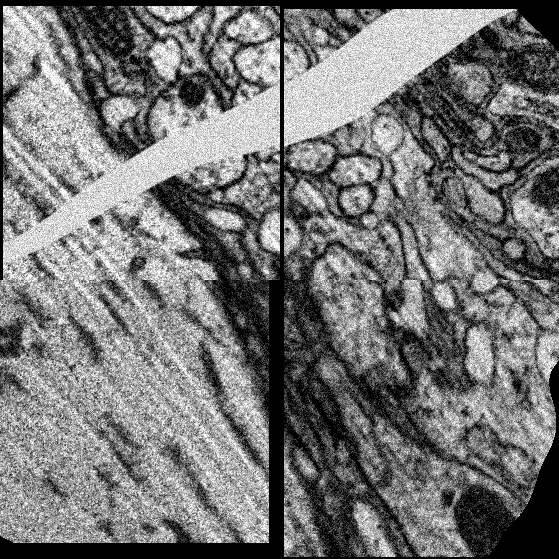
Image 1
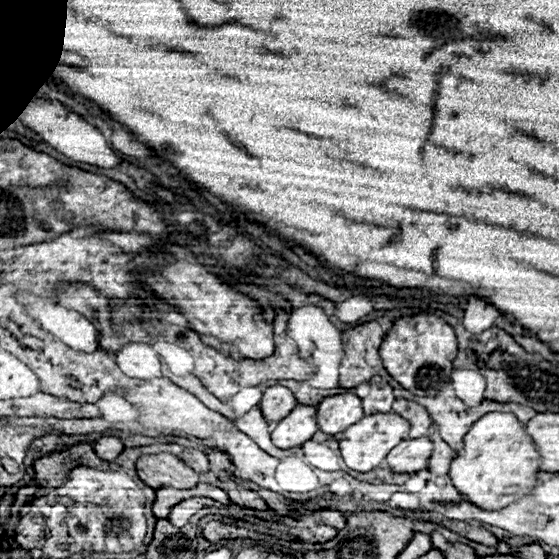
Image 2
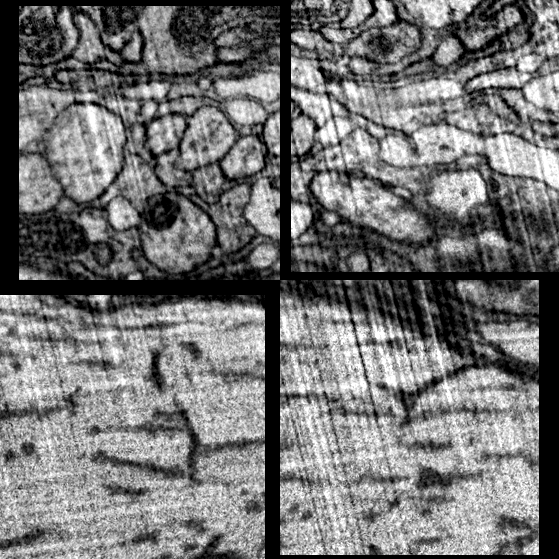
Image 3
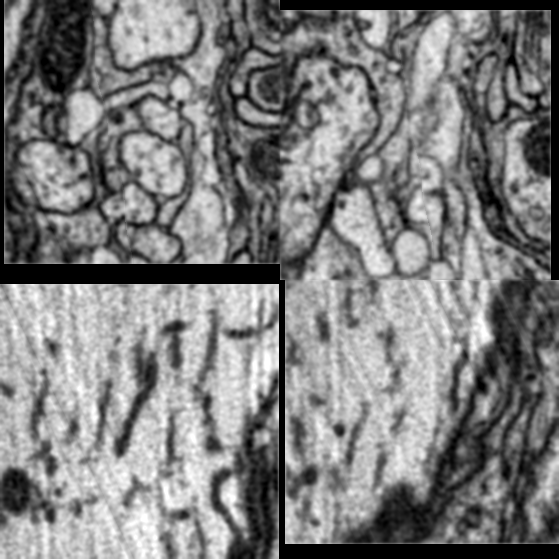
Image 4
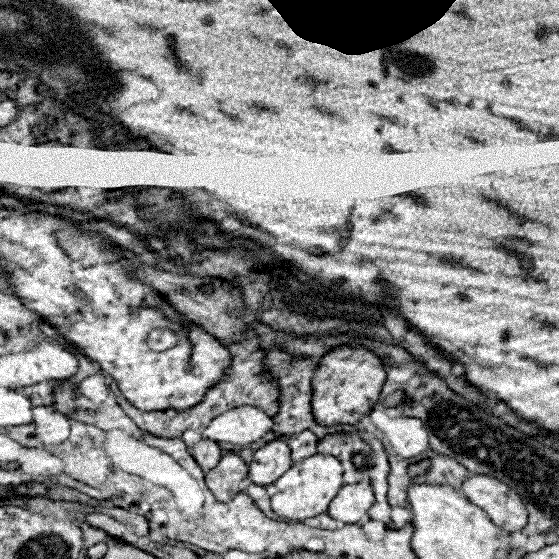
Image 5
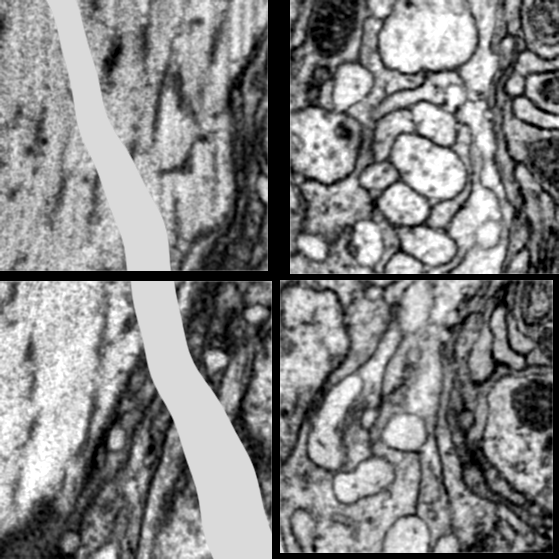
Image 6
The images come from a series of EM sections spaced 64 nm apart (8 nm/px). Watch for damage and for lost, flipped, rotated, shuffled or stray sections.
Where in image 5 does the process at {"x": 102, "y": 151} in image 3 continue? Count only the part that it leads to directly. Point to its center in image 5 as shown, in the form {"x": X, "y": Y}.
{"x": 451, "y": 535}

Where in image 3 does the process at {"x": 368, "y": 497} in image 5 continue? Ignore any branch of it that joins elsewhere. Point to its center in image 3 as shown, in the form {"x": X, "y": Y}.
{"x": 164, "y": 132}

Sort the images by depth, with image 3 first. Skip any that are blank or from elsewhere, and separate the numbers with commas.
3, 2, 1, 6, 4, 5

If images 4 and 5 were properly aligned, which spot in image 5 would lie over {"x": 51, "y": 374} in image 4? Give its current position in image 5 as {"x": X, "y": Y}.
{"x": 511, "y": 125}

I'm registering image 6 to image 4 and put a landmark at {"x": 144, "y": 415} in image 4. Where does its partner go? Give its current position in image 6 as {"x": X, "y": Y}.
{"x": 113, "y": 75}

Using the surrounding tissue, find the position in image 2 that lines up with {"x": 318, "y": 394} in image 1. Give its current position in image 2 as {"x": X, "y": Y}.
{"x": 192, "y": 213}

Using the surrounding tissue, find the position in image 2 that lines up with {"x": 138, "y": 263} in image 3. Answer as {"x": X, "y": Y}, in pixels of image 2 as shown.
{"x": 466, "y": 339}

